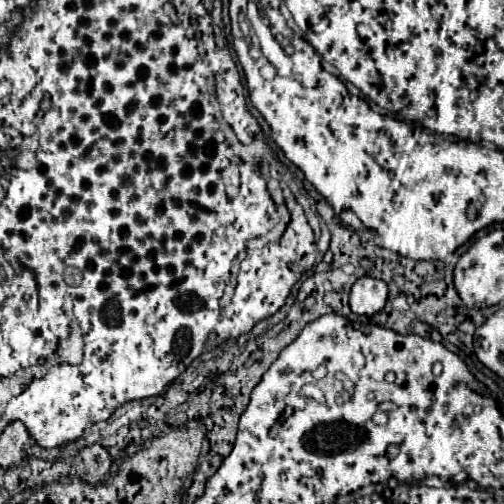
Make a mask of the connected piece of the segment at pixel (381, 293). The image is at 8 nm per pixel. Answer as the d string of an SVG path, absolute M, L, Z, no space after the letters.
M372 276L358 278L350 290L350 308L356 314L372 316L384 308L386 300L388 300L386 282Z

